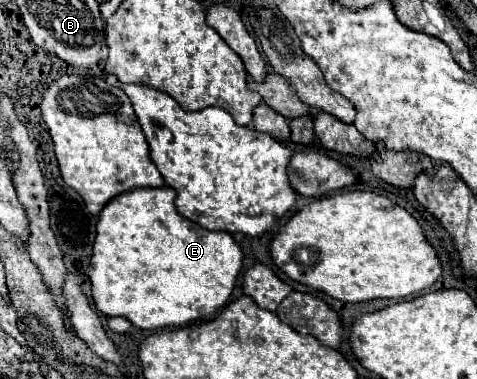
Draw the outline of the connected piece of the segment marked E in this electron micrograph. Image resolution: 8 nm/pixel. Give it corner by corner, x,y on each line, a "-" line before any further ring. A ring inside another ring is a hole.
171,187
135,189
111,199
99,213
87,275
93,287
93,301
103,315
125,317
143,331
161,331
209,321
227,305
243,267
243,249
231,233
209,231
181,217
175,209
175,197
177,193

